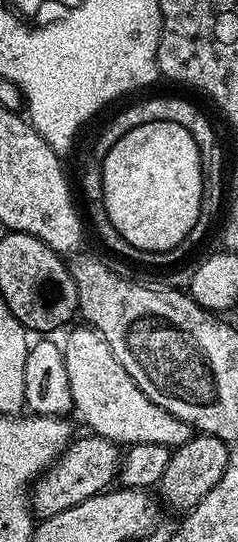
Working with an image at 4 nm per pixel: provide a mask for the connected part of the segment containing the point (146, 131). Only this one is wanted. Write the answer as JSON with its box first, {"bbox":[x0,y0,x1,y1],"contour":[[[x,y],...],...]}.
{"bbox":[101,119,202,253],"contour":[[[161,119],[126,131],[110,147],[101,173],[106,215],[122,239],[152,253],[168,253],[187,239],[202,203],[202,163],[186,127]]]}

